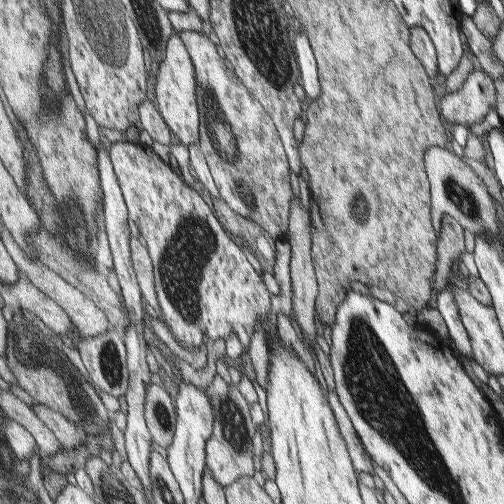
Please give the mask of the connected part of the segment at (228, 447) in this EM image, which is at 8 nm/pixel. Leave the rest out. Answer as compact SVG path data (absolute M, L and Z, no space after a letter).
M215 375L213 384L207 391L211 404L215 409L215 424L213 436L207 442L207 469L213 472L217 482L221 486L233 486L243 476L251 476L255 470L255 459L253 454L253 432L257 434L258 426L253 422L249 414L250 404L245 400L245 396L239 392L237 386L227 384L219 375Z

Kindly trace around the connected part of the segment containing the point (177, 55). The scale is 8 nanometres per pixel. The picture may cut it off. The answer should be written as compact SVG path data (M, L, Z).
M175 33L169 40L165 58L159 62L158 73L156 74L155 94L158 107L164 116L173 134L179 138L180 142L188 149L199 142L199 100L198 82L196 81L196 68L193 64L192 56L188 47L181 40L180 33Z

